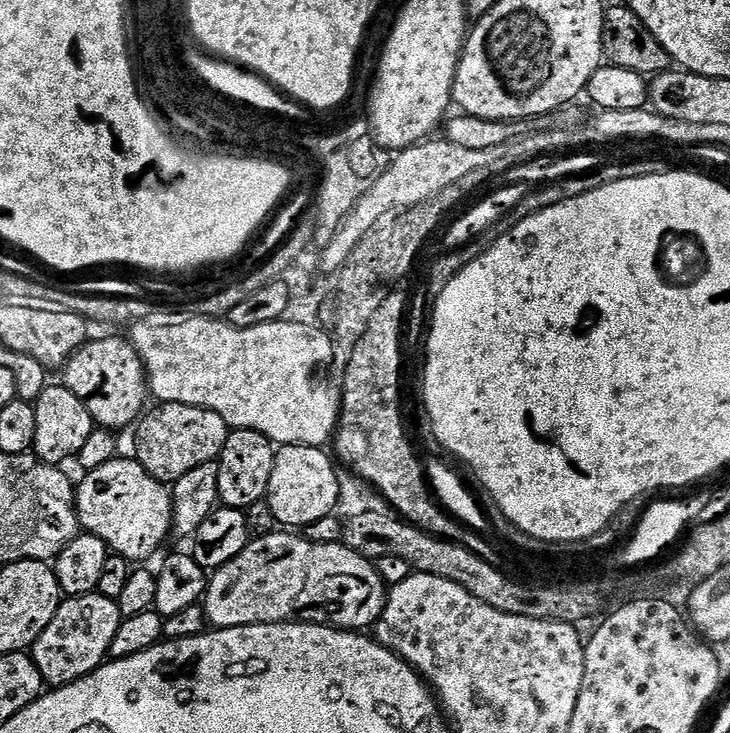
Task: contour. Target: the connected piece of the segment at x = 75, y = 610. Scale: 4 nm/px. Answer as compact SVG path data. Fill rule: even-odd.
M99 591L87 596L70 596L61 599L56 612L51 613L52 621L36 639L30 649L32 660L40 672L43 683L48 686L72 684L81 680L109 659L112 643L121 625L119 603Z

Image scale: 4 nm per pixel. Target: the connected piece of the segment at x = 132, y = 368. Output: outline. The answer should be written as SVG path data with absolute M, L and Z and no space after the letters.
M108 336L105 340L89 339L69 357L62 369L62 375L63 387L83 400L90 410L93 425L101 429L131 429L141 419L145 411L144 403L150 400L144 363L140 361L136 347L127 339L119 340L116 336Z

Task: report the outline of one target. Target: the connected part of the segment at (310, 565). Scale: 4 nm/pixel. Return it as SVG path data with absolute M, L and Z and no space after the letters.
M276 530L269 536L249 539L236 560L211 573L202 597L207 623L213 629L251 624L286 624L299 618L310 624L326 624L337 630L368 630L380 619L386 599L386 583L376 573L377 565L343 542L316 543L304 534Z

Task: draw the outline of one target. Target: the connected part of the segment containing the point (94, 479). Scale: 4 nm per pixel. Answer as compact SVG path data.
M115 458L89 471L74 492L76 516L87 535L102 538L113 553L128 560L148 560L172 532L172 494L135 458Z

